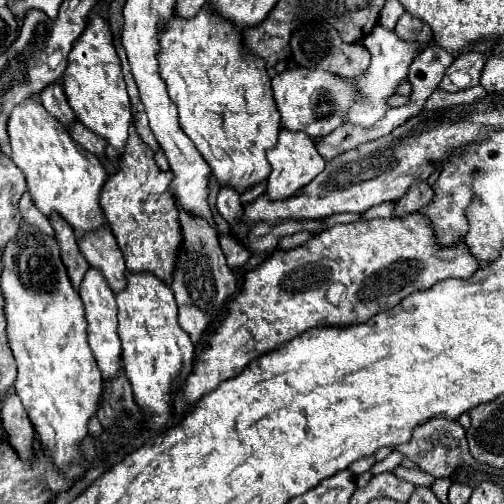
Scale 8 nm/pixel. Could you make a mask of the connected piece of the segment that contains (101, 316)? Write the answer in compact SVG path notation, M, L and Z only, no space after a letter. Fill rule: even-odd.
M88 268L80 288L80 298L84 302L86 308L86 320L88 320L88 344L94 352L94 358L98 362L98 368L102 372L104 378L112 378L118 374L118 370L122 368L122 348L120 348L120 338L118 338L118 310L116 310L116 298L112 288L108 286L108 282L104 280L102 272L96 268Z

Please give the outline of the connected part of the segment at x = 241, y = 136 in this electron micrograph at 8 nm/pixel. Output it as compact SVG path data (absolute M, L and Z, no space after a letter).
M208 4L200 8L196 18L186 20L172 14L170 20L160 20L158 40L160 76L178 106L180 126L210 164L218 182L244 192L266 180L272 172L266 150L276 144L280 114L272 100L264 60L244 56L242 32Z

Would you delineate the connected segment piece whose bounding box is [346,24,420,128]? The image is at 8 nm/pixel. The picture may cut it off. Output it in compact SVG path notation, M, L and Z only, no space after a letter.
M380 24L366 36L364 40L368 52L372 54L372 64L368 68L368 72L360 78L354 78L354 82L360 86L360 92L364 96L364 102L354 104L346 116L348 124L360 124L360 126L372 126L374 122L378 122L388 110L390 106L386 104L386 100L396 92L396 86L408 76L408 66L414 62L414 58L420 52L420 44L410 44L406 40L400 40L400 36L396 36L394 30L382 28Z

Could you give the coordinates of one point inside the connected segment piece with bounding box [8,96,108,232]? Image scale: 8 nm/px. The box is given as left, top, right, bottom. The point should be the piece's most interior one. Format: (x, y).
(61, 176)

